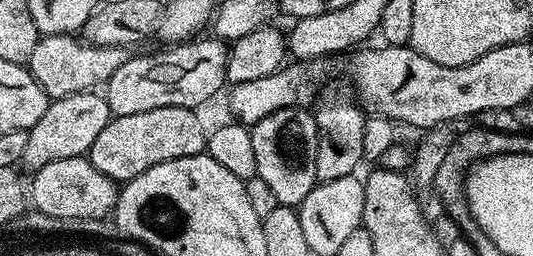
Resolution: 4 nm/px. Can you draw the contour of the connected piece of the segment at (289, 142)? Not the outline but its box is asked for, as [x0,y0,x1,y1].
[250,106,319,206]

